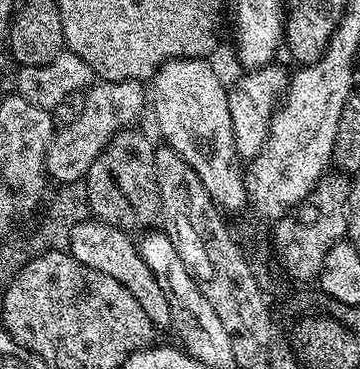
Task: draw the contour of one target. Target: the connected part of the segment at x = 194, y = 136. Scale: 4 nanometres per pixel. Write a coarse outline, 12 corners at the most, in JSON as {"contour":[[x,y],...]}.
{"contour":[[209,59],[164,62],[148,104],[219,209],[247,203],[228,88]]}

